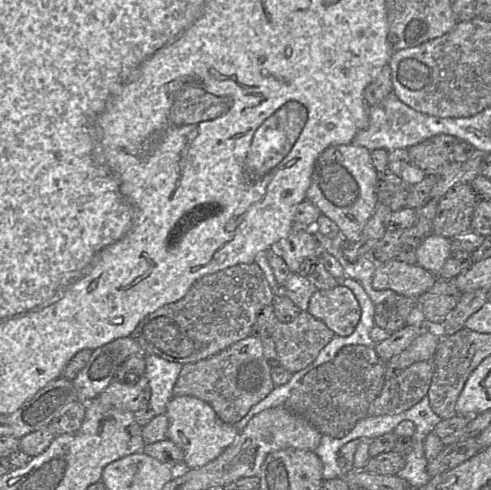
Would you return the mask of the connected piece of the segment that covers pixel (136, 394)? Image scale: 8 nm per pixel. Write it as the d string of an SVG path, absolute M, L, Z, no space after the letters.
M143 376L135 383L114 380L97 397L116 409L136 412L149 405L150 394L148 381Z

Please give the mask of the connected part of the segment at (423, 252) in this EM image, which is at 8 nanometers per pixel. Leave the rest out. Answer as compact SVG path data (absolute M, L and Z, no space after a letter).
M430 234L415 248L415 252L416 264L438 277L440 270L451 253L451 246L449 239Z

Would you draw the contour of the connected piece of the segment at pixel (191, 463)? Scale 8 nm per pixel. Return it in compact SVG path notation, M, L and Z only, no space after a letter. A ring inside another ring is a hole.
M193 396L172 397L167 404L166 415L169 420L167 439L182 448L182 467L186 469L198 468L212 461L239 434L234 425L222 422L209 404Z

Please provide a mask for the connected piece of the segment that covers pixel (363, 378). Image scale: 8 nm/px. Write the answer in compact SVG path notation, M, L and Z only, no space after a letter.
M347 345L333 359L305 374L291 389L283 406L306 419L320 433L342 438L358 421L368 417L368 408L384 383L385 363L377 355L374 346Z

